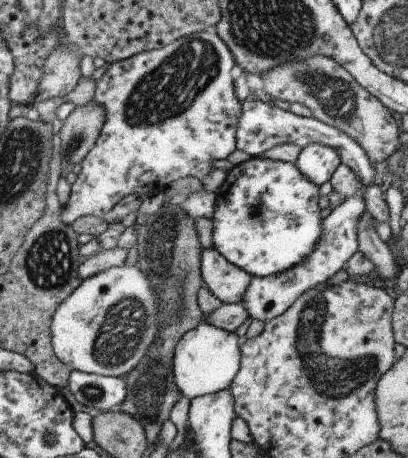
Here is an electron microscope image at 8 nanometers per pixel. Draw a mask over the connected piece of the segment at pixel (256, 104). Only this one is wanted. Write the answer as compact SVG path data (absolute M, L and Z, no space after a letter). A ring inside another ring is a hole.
M258 99L244 101L243 113L237 130L237 141L237 148L249 154L250 157L258 156L269 148L282 143L294 143L300 148L310 143L320 143L333 148L337 152L340 163L349 166L350 170L363 183L372 183L373 180L373 166L362 148L358 146L357 142L354 142L354 139L312 116L294 115L288 110L282 110Z

